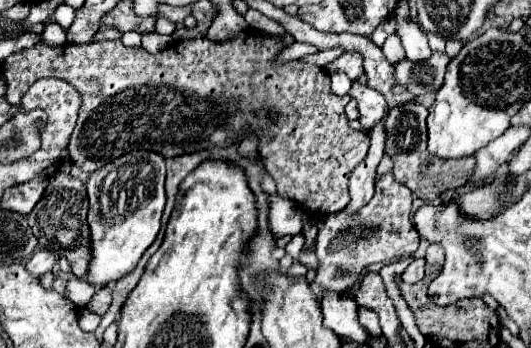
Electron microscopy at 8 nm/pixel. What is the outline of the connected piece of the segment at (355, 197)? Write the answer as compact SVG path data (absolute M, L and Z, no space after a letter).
M383 122L379 126L375 126L369 134L371 138L371 148L367 158L353 170L351 178L349 178L349 204L345 208L347 214L355 214L363 204L367 204L373 198L373 186L375 186L375 170L377 164L383 156L383 146L385 146L385 130L383 130Z

